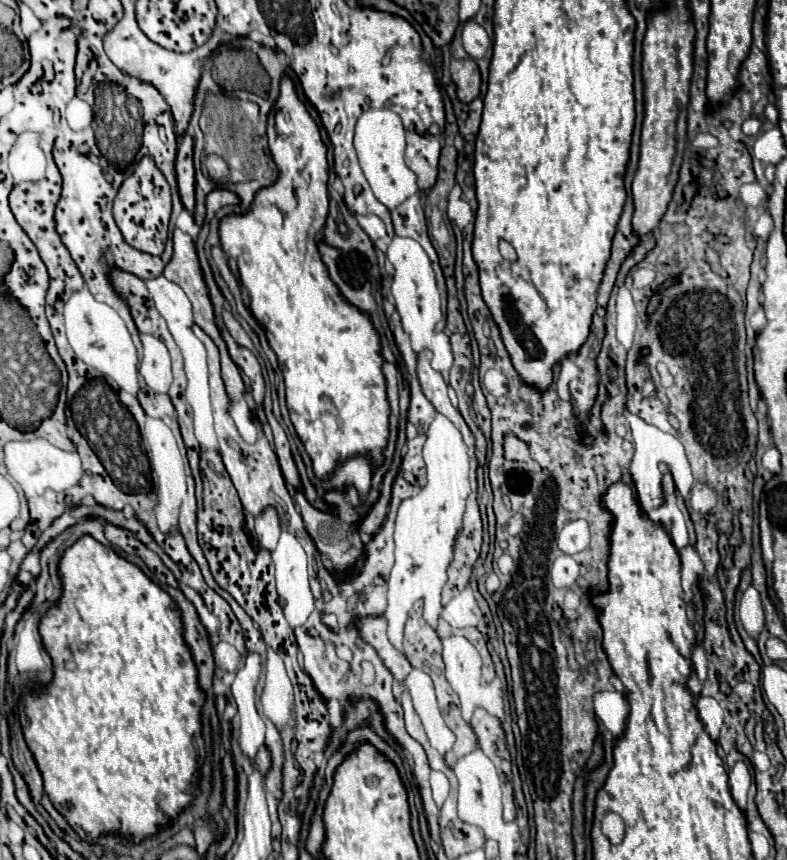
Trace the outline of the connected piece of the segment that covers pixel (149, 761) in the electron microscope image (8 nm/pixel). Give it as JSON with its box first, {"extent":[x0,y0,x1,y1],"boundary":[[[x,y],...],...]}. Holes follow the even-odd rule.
{"extent":[19,536,205,844],"boundary":[[[81,536],[81,540],[77,540],[71,548],[65,550],[65,554],[63,554],[63,558],[61,558],[61,562],[59,562],[59,576],[61,576],[61,580],[63,580],[63,596],[61,596],[61,600],[47,612],[47,616],[45,616],[45,618],[41,620],[41,624],[39,624],[39,632],[41,632],[41,638],[43,638],[43,646],[45,646],[47,654],[49,654],[51,660],[53,660],[53,672],[55,672],[55,676],[53,676],[53,682],[51,682],[49,686],[41,688],[39,692],[29,692],[29,694],[25,694],[23,700],[21,700],[21,704],[19,704],[19,720],[21,720],[21,726],[23,726],[25,742],[27,742],[29,750],[31,750],[31,754],[35,756],[35,762],[37,762],[39,772],[41,772],[41,776],[43,776],[43,784],[45,784],[47,796],[51,798],[55,810],[57,810],[57,812],[67,820],[67,824],[81,836],[81,840],[85,840],[85,842],[89,842],[89,844],[95,844],[95,842],[99,840],[99,836],[103,836],[103,834],[115,834],[115,836],[121,836],[121,838],[127,838],[127,840],[139,844],[141,840],[155,836],[161,826],[165,826],[165,824],[169,824],[171,820],[175,820],[175,818],[179,816],[179,812],[181,812],[183,808],[187,808],[187,806],[191,804],[191,800],[193,800],[193,786],[191,786],[191,784],[195,782],[195,772],[197,772],[197,768],[199,768],[199,764],[201,764],[201,760],[203,760],[203,756],[205,756],[205,748],[203,748],[203,740],[201,740],[201,706],[203,706],[203,702],[205,702],[205,692],[203,692],[203,690],[199,688],[199,684],[197,684],[197,666],[195,666],[195,662],[193,662],[193,656],[191,656],[191,650],[189,650],[187,642],[183,640],[183,622],[181,622],[181,614],[179,614],[177,604],[171,600],[171,596],[169,596],[167,592],[163,592],[155,582],[151,582],[135,564],[131,564],[131,562],[127,562],[125,558],[117,556],[111,546],[103,546],[103,544],[99,544],[99,542],[97,542],[95,538],[91,538],[91,536]],[[69,654],[71,654],[71,656],[75,658],[75,662],[77,662],[77,668],[75,668],[75,670],[65,670],[65,666],[63,666],[63,662],[69,658]]]}

